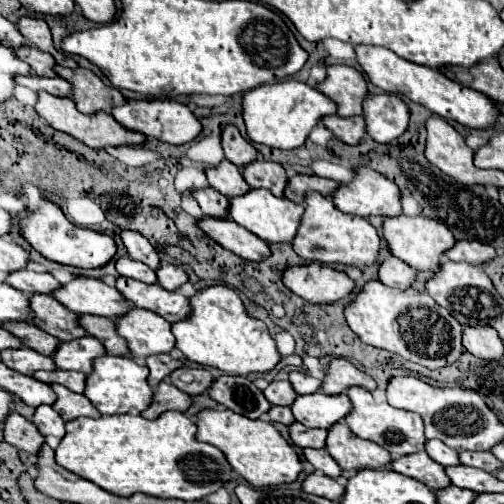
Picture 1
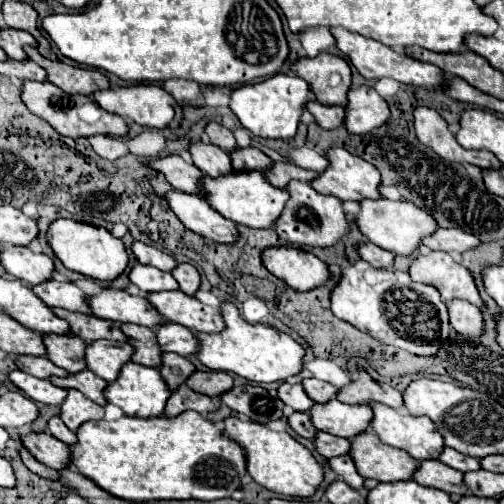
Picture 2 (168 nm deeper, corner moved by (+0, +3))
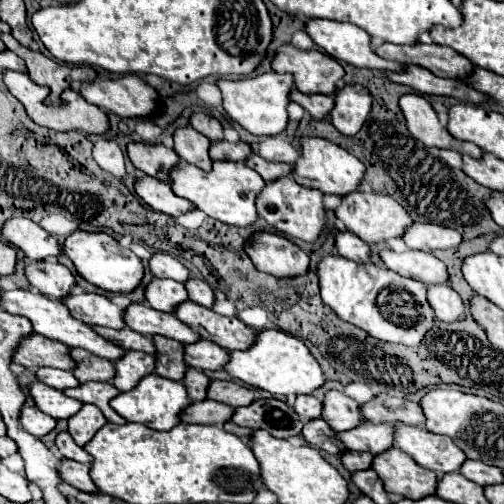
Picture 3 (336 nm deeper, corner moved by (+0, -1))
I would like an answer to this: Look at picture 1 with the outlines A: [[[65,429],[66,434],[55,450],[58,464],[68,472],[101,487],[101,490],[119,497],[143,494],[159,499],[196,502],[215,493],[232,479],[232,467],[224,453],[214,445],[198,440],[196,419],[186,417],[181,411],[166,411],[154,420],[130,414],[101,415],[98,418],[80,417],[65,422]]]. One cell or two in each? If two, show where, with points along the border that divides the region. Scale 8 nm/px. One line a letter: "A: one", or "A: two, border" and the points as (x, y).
A: one

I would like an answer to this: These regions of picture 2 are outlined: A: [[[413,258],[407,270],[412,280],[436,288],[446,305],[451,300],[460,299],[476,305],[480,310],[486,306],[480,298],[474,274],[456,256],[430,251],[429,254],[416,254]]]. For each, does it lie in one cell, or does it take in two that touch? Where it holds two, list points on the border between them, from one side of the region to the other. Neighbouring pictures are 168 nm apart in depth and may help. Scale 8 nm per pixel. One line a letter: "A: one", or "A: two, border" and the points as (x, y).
A: one

